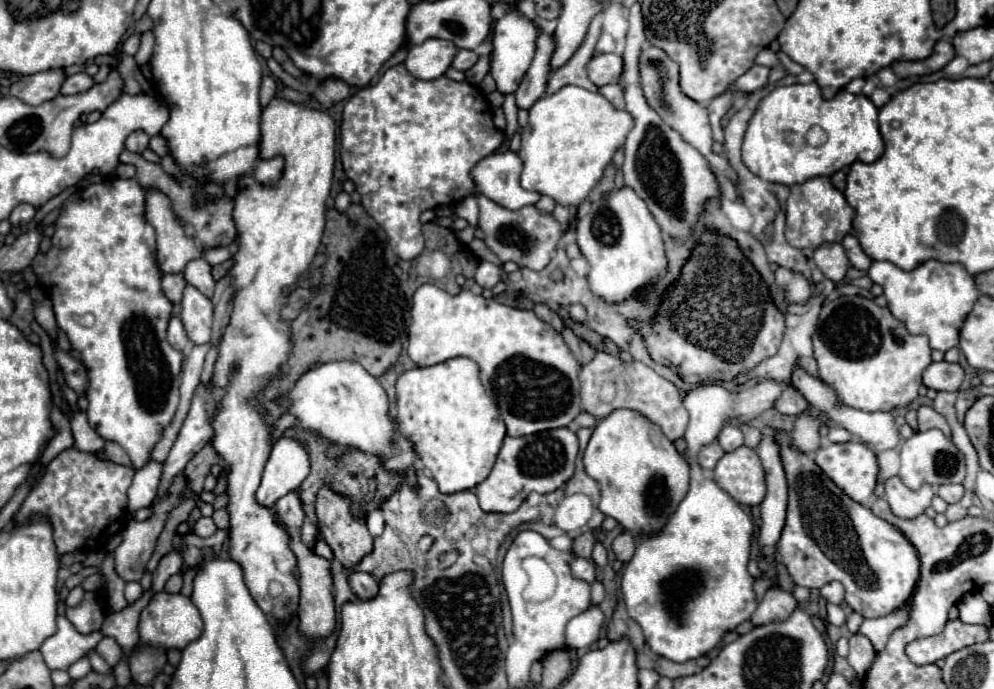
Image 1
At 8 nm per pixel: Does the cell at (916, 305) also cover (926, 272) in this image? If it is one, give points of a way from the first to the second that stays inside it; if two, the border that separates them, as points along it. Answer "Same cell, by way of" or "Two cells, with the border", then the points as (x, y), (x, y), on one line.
Same cell, by way of (924, 298), (924, 284)

